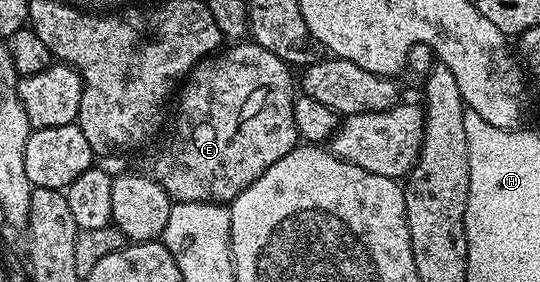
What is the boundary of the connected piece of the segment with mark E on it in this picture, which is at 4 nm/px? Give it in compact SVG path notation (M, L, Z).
M235 43L227 48L197 62L182 82L182 85L184 84L183 94L179 97L179 114L175 117L175 130L171 133L171 146L156 159L155 170L153 170L155 180L161 183L161 187L169 194L172 202L214 201L216 203L230 203L237 195L241 195L241 191L245 191L245 187L252 185L266 169L273 167L273 163L277 163L277 159L289 155L289 151L300 144L301 138L297 131L297 123L293 123L293 103L297 96L297 81L296 78L295 81L291 78L292 66L277 55L273 55L273 51L265 51L265 47L254 43Z

